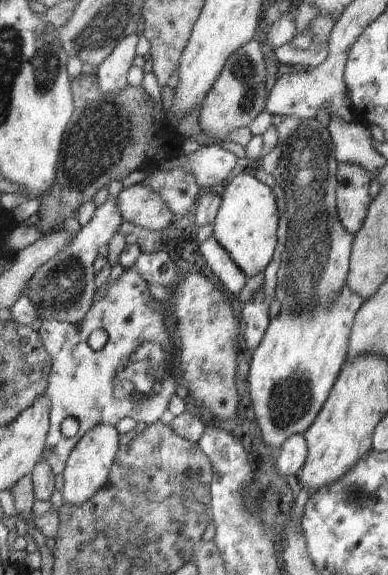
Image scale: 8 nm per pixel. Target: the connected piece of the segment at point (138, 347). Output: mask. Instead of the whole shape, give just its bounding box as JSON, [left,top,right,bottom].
[37,269,178,475]

